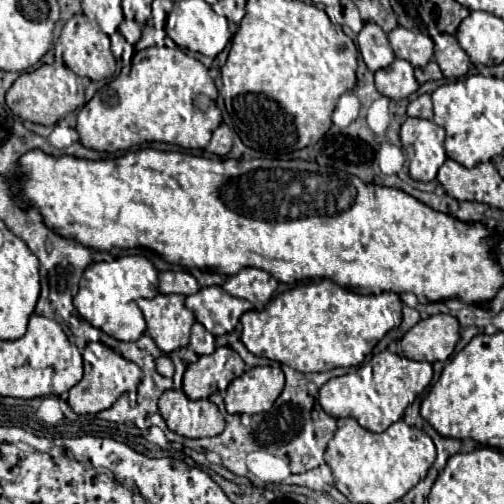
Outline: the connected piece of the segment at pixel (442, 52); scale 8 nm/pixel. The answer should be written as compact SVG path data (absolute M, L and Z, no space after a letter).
M445 32L429 34L435 42L435 60L441 66L441 72L445 78L461 78L469 70L469 56L459 46L454 35Z

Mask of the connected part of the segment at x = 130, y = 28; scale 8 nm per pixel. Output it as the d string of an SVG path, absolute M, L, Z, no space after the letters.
M124 19L121 26L118 27L118 31L123 34L129 44L135 44L141 38L141 28L139 28L139 24L135 24L135 20Z

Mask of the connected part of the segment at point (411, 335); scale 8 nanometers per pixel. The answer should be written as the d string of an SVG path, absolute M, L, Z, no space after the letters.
M449 314L429 316L417 322L403 338L401 350L405 358L425 362L445 362L459 342L459 322Z

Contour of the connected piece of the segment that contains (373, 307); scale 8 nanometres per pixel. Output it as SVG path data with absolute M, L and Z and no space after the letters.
M323 278L279 294L261 312L245 312L241 316L241 342L251 354L277 360L299 372L359 366L371 354L373 346L397 324L393 312L397 308L403 308L403 302L395 292L361 296Z

